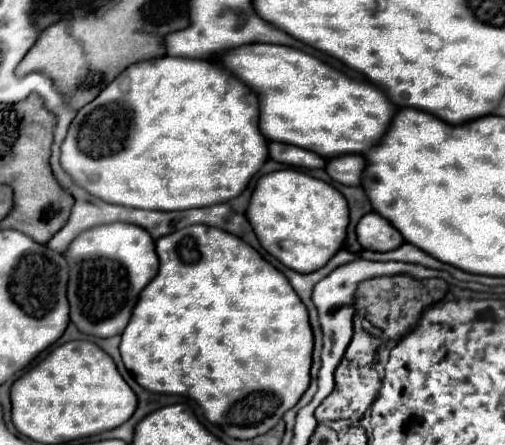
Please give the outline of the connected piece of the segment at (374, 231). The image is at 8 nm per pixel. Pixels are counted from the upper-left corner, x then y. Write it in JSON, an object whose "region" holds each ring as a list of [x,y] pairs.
{"region":[[[376,211],[360,219],[356,235],[360,245],[370,251],[394,251],[404,243],[402,235],[398,235],[398,231],[394,231],[394,227],[390,227],[390,223]]]}

